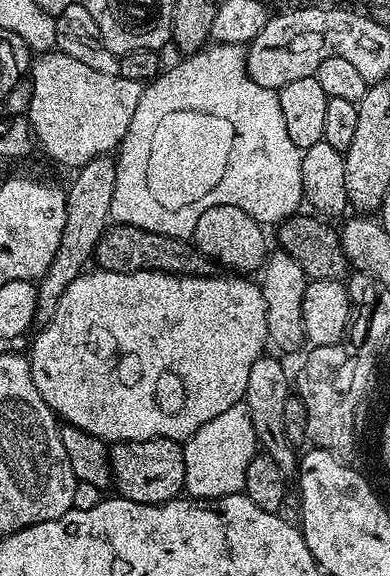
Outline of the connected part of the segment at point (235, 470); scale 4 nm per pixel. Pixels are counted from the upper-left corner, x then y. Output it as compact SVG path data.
M241 403L222 411L222 415L202 423L192 437L183 442L186 479L184 493L192 499L215 499L243 493L246 467L258 452L254 423L250 421L248 406Z

